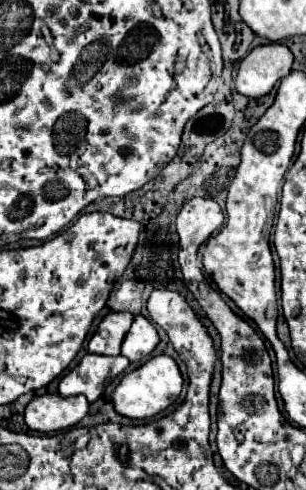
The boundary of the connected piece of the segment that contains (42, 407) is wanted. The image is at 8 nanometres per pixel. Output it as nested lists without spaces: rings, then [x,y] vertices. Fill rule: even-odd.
[[[45,394],[33,398],[25,408],[25,424],[35,432],[59,432],[75,426],[89,412],[89,402],[83,396],[63,398]]]

